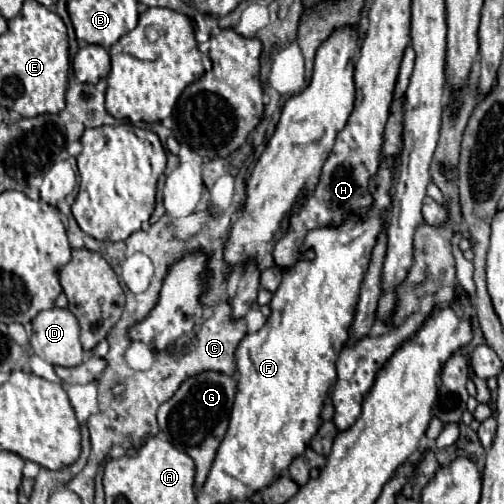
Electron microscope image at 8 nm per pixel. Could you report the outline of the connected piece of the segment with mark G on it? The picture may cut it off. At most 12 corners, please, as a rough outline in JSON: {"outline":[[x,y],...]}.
{"outline":[[185,379],[157,421],[165,439],[209,475],[229,427],[237,379]]}

